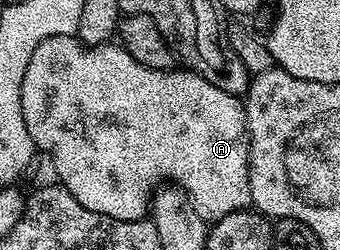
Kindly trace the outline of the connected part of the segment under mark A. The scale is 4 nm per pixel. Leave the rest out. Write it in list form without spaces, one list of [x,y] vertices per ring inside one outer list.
[[[76,35],[47,38],[35,46],[35,54],[31,54],[31,62],[27,62],[27,74],[23,74],[21,87],[21,105],[23,106],[23,122],[27,122],[27,134],[31,134],[34,149],[49,155],[53,168],[57,171],[56,179],[61,187],[66,188],[75,199],[87,210],[95,210],[95,214],[104,214],[116,220],[143,220],[150,215],[151,201],[154,192],[166,182],[172,182],[189,197],[193,209],[207,222],[222,220],[232,212],[243,212],[251,204],[251,182],[249,181],[249,134],[245,131],[245,106],[238,97],[227,94],[227,90],[219,90],[207,78],[197,75],[192,70],[155,70],[135,62],[131,54],[120,43],[110,42],[90,46],[82,44]]]

